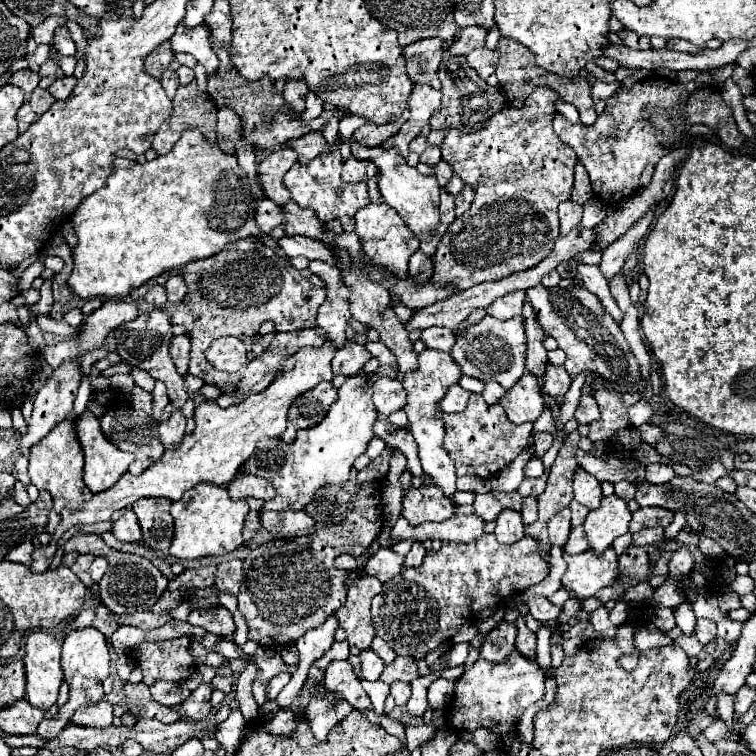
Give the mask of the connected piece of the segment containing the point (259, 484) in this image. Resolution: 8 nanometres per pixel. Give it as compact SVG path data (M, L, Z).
M238 475L228 483L228 491L232 499L256 497L268 501L276 497L276 489L270 483L266 483L266 479L258 479L256 475Z

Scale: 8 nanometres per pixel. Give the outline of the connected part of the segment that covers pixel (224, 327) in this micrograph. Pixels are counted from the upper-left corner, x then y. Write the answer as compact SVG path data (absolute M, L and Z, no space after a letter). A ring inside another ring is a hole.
M254 237L230 243L230 247L210 259L188 263L182 277L190 291L174 311L172 323L182 325L192 341L188 373L206 383L218 385L224 393L234 391L238 379L232 373L216 371L208 359L204 359L204 351L214 339L234 335L244 343L250 343L252 335L256 335L260 325L266 321L274 323L274 333L316 327L318 307L326 301L322 279L312 275L308 269L298 271L288 259L278 257L272 247L258 243ZM210 293L214 293L214 300L210 299Z

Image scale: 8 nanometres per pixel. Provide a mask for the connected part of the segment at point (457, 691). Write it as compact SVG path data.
M514 650L502 663L490 663L478 659L468 667L462 677L454 681L454 699L446 709L446 723L452 731L474 733L480 727L490 729L500 739L500 749L508 753L510 745L516 741L516 727L524 709L544 697L546 675L536 661L530 661L520 651Z

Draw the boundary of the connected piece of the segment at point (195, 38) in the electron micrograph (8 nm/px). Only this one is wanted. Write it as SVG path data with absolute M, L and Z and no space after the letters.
M178 23L178 31L170 39L174 51L190 53L196 57L198 63L202 63L212 75L218 67L218 57L210 47L210 31L206 25L196 25L196 27L186 27L184 23Z

